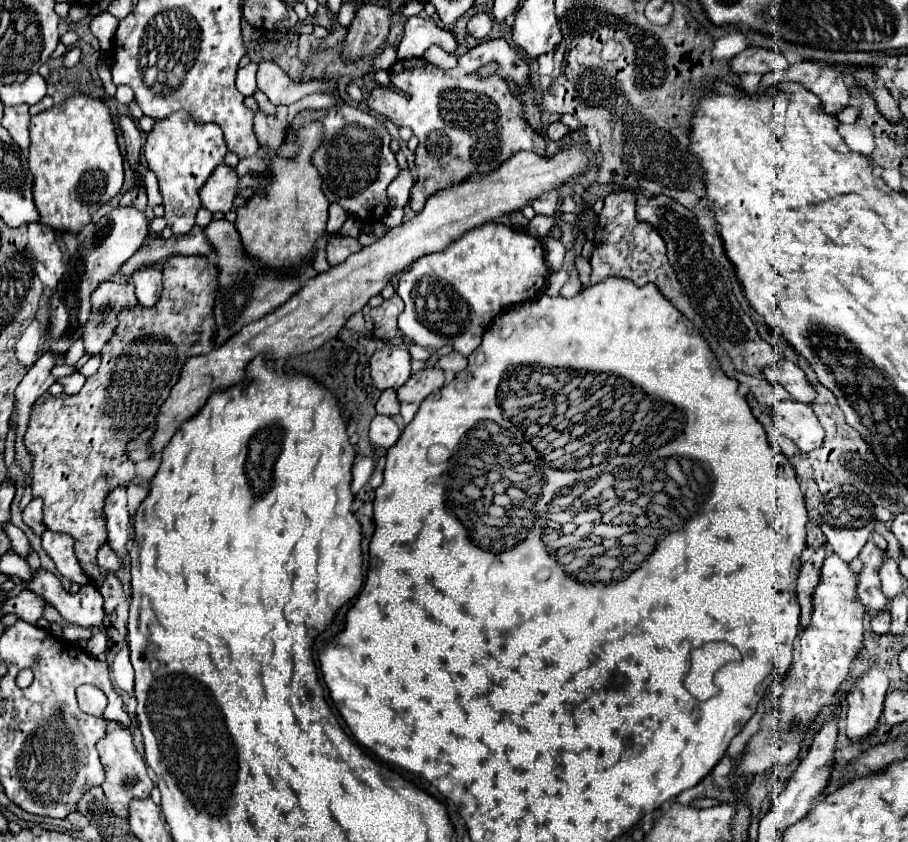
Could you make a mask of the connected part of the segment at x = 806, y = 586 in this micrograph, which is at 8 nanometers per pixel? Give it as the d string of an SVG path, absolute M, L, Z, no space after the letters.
M824 543L820 545L808 561L802 563L800 567L800 573L798 573L798 585L796 585L796 591L798 591L798 603L802 607L802 625L806 627L808 621L810 621L810 613L812 613L812 591L818 583L818 573L820 573L820 567L822 567L822 561L826 559L826 553L830 551L830 545Z

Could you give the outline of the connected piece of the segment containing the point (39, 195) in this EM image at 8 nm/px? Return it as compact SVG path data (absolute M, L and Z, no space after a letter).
M74 95L68 101L34 115L30 123L30 137L32 143L28 165L34 175L32 193L36 209L40 213L40 223L52 227L54 231L76 235L84 229L84 225L92 223L90 211L98 211L104 203L108 203L120 191L124 181L124 159L116 143L116 131L110 109L100 99L92 99L88 95Z

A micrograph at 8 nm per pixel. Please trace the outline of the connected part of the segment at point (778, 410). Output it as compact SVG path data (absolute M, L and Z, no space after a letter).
M780 401L774 407L774 427L776 433L792 439L804 453L820 447L824 439L824 429L812 407L800 401Z

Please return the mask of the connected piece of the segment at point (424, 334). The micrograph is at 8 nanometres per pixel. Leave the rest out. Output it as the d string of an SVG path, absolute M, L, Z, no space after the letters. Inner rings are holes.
M488 223L488 225L476 227L468 231L464 237L460 237L458 241L454 241L444 251L420 257L418 261L414 261L414 265L408 271L402 273L396 293L402 297L406 309L398 317L398 327L404 337L426 347L428 351L440 349L446 343L452 343L454 351L468 357L480 345L482 333L486 331L486 327L496 315L500 315L504 309L512 307L514 303L530 301L542 295L548 275L550 275L550 269L546 267L544 247L540 239L528 235L524 229L516 229L504 223ZM428 295L434 295L438 299L436 311L426 309L424 299L428 299Z

